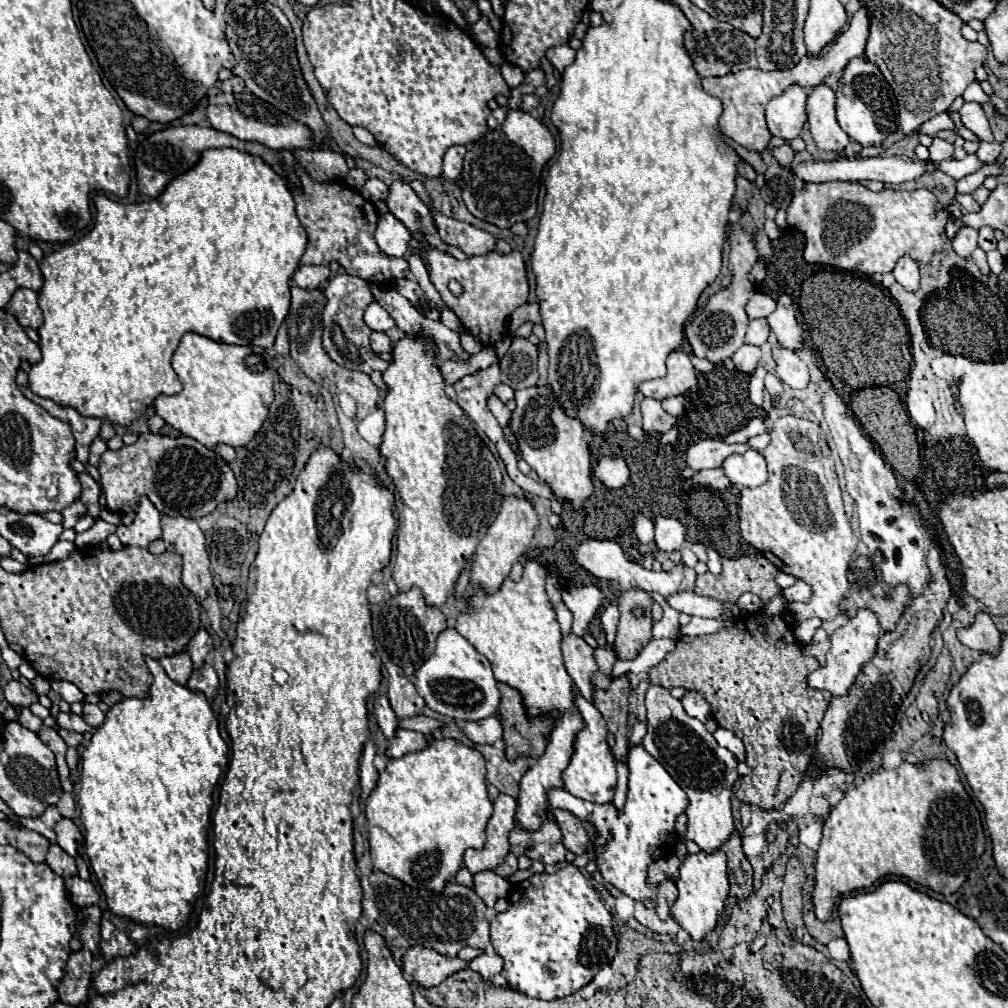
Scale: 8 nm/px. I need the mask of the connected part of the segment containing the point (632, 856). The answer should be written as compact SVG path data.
M641 744L629 746L625 764L629 766L631 774L629 774L629 794L623 810L617 810L613 804L593 804L581 800L563 788L547 790L547 798L553 810L563 808L573 816L589 822L595 828L595 840L605 840L603 848L595 856L595 864L603 874L603 878L613 886L617 886L627 896L643 900L647 908L653 908L657 886L645 882L647 878L645 870L651 862L675 852L679 836L675 834L673 824L675 818L683 812L683 804L687 806L687 794Z

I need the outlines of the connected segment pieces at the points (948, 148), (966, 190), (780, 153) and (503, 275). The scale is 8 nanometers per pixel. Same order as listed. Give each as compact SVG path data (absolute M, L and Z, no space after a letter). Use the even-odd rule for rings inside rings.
M933 136L933 144L929 146L929 152L931 152L931 160L935 160L935 162L951 160L953 158L953 144Z
M985 166L985 168L977 170L975 174L969 174L969 176L961 178L961 180L957 182L957 194L973 194L973 192L983 184L983 180L985 180L987 176L997 176L999 172L1001 172L999 166Z
M785 142L783 146L779 146L779 148L775 148L775 150L773 150L773 156L777 158L777 162L779 162L781 166L785 166L785 168L787 168L787 166L793 162L795 150Z
M431 248L431 254L427 254L429 260L429 276L437 292L441 294L443 302L459 316L461 324L475 334L483 346L493 346L497 340L501 340L507 334L505 322L511 316L515 308L527 302L529 298L529 280L527 280L527 268L521 252L513 250L511 254L499 256L497 252L489 252L483 256L471 256L467 260L455 260L453 256L439 252ZM449 280L459 280L463 286L463 294L457 298L449 292L447 284Z

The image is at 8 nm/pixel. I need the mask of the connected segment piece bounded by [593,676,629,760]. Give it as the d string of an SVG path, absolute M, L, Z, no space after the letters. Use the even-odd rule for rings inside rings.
M625 676L615 678L607 690L595 690L593 704L603 714L609 732L615 736L615 756L623 760L627 752L627 714L629 714L629 680Z

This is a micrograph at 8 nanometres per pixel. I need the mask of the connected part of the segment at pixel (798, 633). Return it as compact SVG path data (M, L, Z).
M809 618L809 620L803 620L803 624L797 624L795 628L795 638L803 644L809 644L815 630L821 626L821 620L819 618Z

